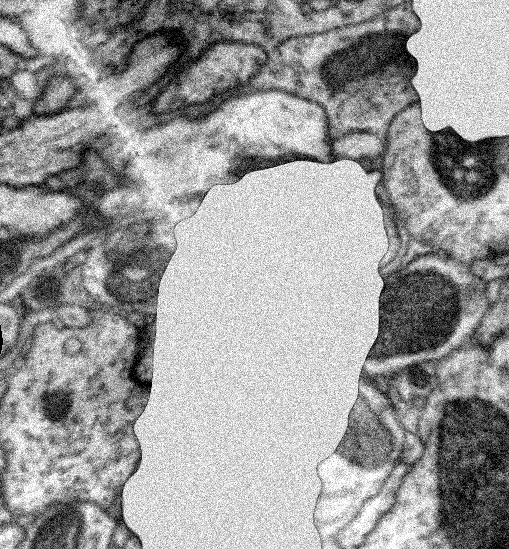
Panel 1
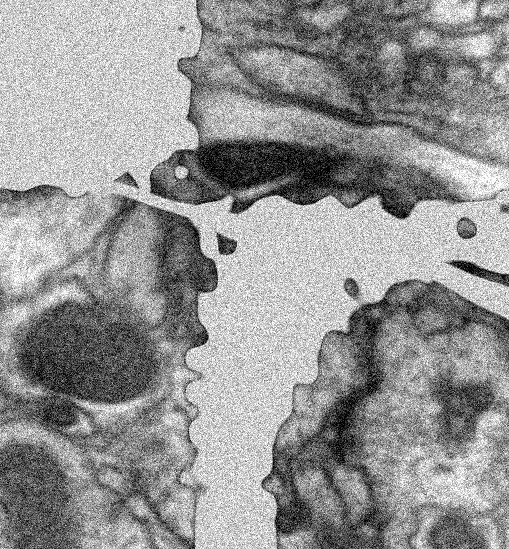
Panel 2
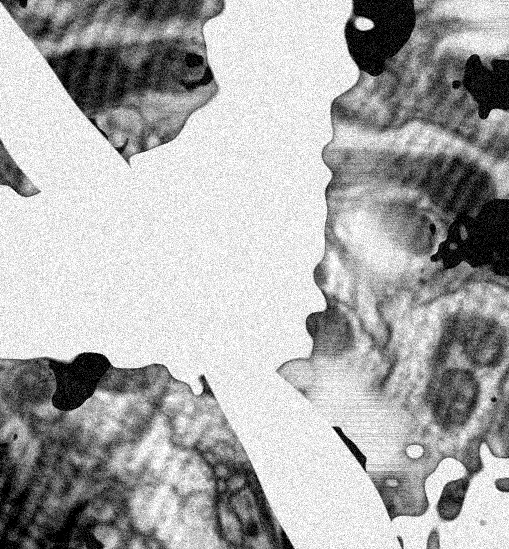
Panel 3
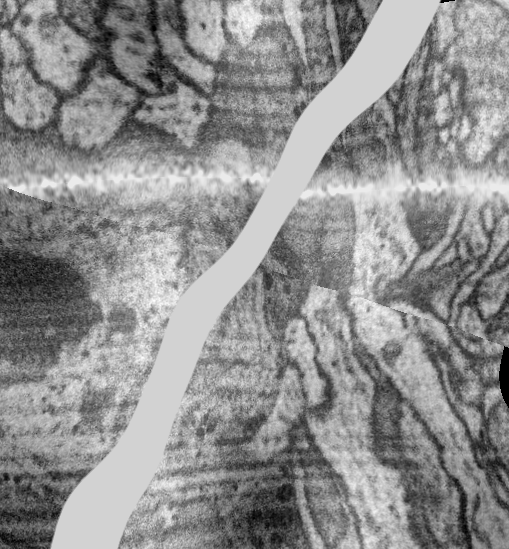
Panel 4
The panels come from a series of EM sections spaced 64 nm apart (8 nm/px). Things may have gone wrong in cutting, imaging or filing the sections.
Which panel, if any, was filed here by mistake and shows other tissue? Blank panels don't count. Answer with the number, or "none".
4

